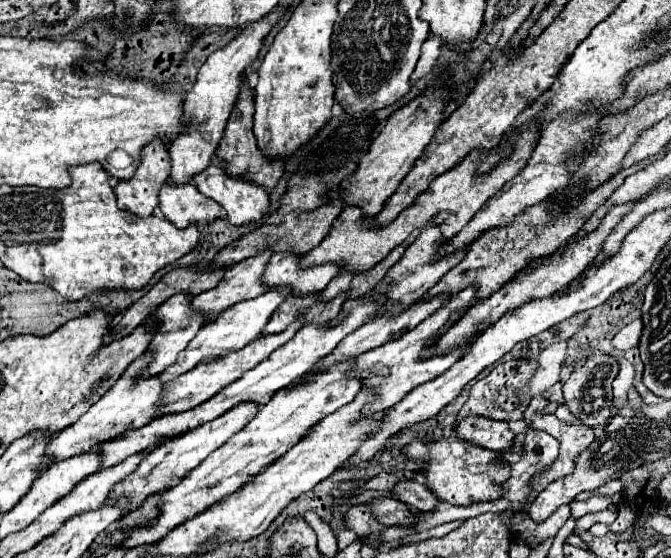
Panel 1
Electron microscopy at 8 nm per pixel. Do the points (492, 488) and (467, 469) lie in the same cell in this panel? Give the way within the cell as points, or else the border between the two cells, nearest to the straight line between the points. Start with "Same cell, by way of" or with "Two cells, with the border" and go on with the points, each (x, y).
Same cell, by way of (467, 474)

